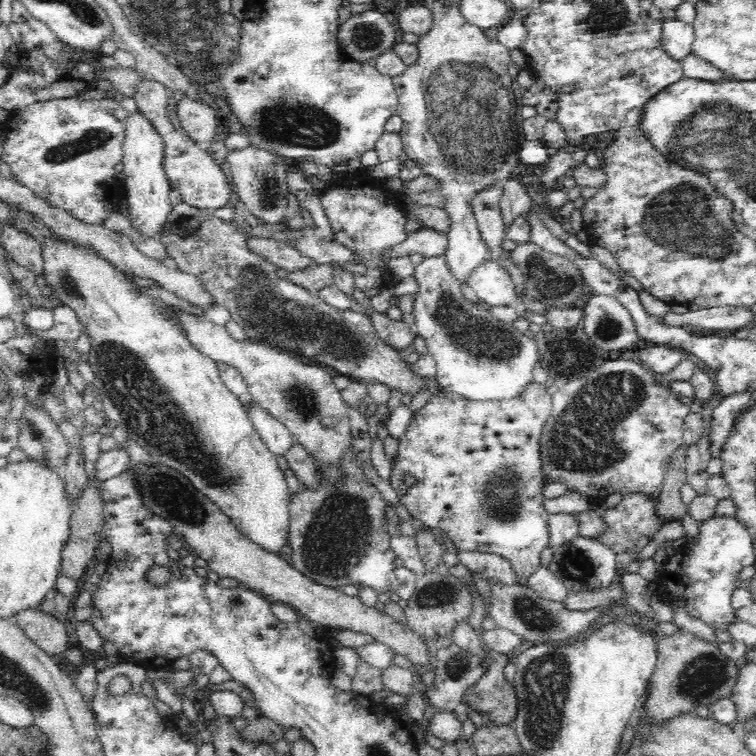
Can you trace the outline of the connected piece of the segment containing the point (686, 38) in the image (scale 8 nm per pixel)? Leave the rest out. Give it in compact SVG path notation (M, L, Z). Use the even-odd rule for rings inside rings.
M674 13L661 18L662 40L664 49L678 61L691 52L694 40L693 23L687 24L679 20Z

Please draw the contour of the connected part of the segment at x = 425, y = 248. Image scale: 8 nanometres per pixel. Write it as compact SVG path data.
M420 227L415 232L390 248L382 249L374 254L374 261L388 262L392 259L408 258L411 254L421 254L424 257L438 256L447 248L447 235L443 232L426 227Z

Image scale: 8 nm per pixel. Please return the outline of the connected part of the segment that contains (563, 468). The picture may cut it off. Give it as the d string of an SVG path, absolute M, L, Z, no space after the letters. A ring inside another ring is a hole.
M608 360L598 366L596 374L574 374L558 382L558 391L551 399L551 414L540 438L546 479L562 482L592 504L603 502L615 492L658 496L672 454L685 442L683 427L692 412L670 388L656 381L653 370L632 360Z

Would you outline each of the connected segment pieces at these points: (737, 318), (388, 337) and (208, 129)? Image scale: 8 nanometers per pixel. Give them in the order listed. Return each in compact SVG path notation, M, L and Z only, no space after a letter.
M715 306L702 308L685 313L672 311L662 316L664 323L684 327L685 325L700 326L710 330L737 331L754 320L754 310L746 306Z
M378 311L372 312L369 316L374 323L374 327L376 327L377 334L381 336L380 339L386 344L398 351L412 346L417 336L411 324L390 319L387 315Z
M188 96L177 100L174 108L176 108L176 114L178 114L182 128L187 133L187 139L196 143L212 143L215 140L220 124L220 118L216 115L216 108L204 104L200 98Z

